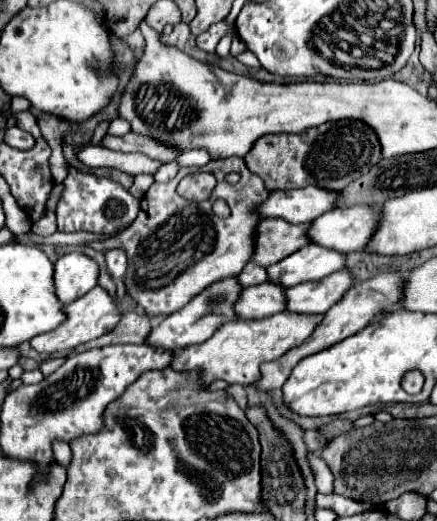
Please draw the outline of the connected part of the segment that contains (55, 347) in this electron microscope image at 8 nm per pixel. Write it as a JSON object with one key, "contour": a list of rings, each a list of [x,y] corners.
{"contour":[[[99,285],[93,287],[87,295],[79,297],[77,301],[67,305],[65,313],[67,313],[67,321],[63,325],[31,339],[31,347],[35,351],[39,351],[39,353],[71,353],[69,349],[75,349],[81,343],[87,343],[91,339],[97,339],[97,337],[109,333],[121,319],[121,311],[119,311],[115,299]]]}

